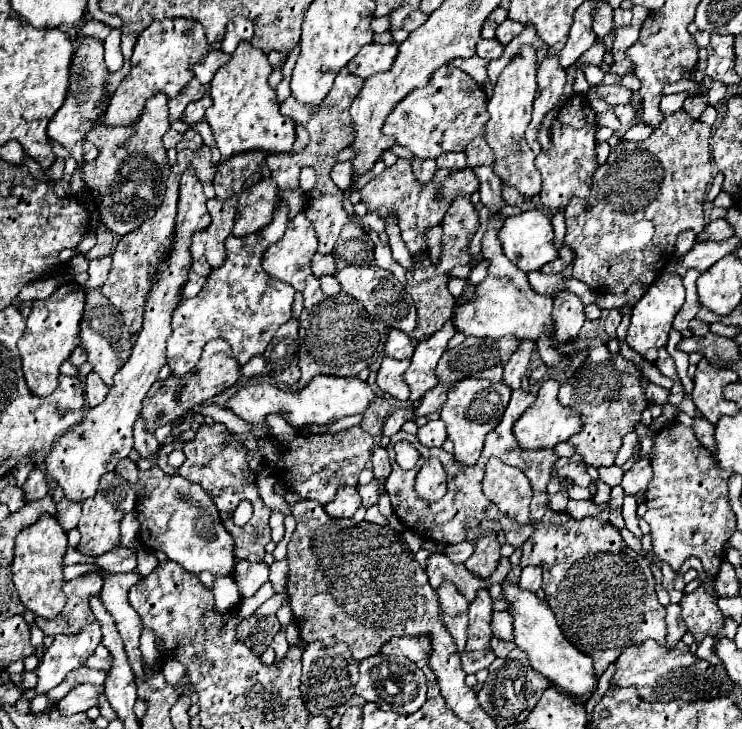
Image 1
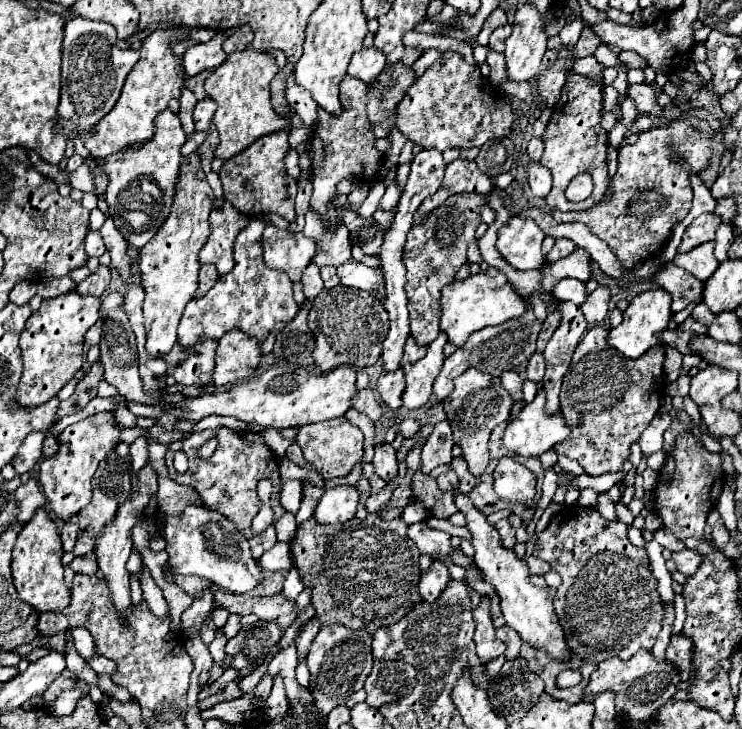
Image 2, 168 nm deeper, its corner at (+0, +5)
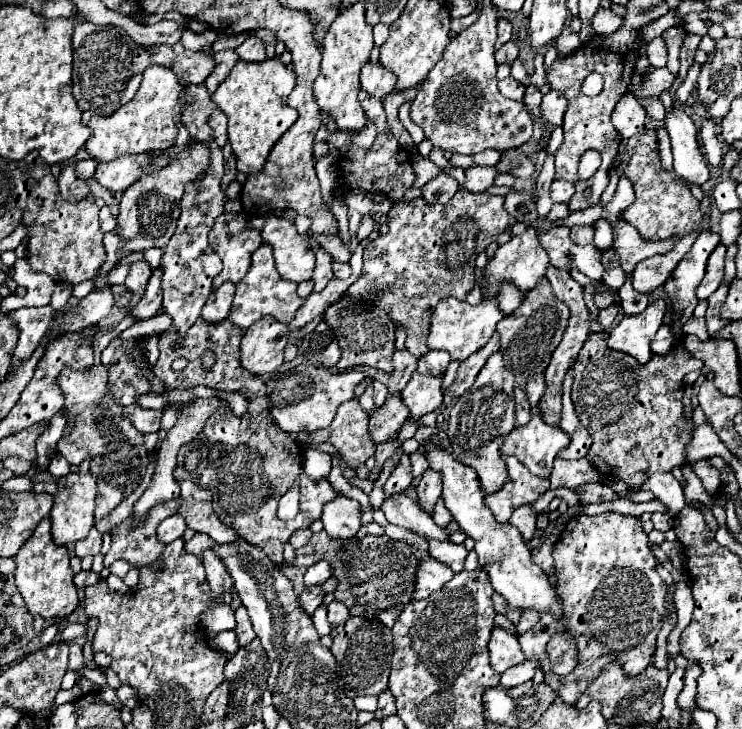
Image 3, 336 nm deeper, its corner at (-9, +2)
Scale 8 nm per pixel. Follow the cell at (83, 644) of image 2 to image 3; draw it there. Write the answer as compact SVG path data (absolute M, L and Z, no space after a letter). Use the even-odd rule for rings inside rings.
M74 623L74 624L68 624L63 630L62 630L62 639L65 642L70 642L73 640L73 638L80 637L80 636L87 636L89 634L89 628L85 624L81 623Z

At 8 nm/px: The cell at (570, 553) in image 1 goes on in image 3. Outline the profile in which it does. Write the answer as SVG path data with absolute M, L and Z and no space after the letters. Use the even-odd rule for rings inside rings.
M603 512L595 516L575 516L565 524L565 530L561 532L555 548L553 548L553 560L555 560L555 590L565 602L565 630L567 634L573 634L577 644L577 666L567 676L555 676L550 671L550 662L546 653L546 647L552 637L552 616L544 612L537 623L529 632L519 636L523 654L527 660L537 660L541 664L541 670L545 672L545 682L555 690L557 696L563 698L567 704L575 704L579 696L587 690L589 682L597 678L597 674L605 668L609 662L619 662L625 670L625 674L641 674L655 654L655 642L657 634L665 620L665 592L667 586L661 580L661 576L655 570L655 556L649 550L647 534L641 528L641 522L633 516Z

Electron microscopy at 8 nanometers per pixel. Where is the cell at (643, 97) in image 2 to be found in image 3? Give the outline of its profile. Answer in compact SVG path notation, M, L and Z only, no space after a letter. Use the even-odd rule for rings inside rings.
M673 106L665 116L665 130L671 138L675 172L686 180L694 180L697 185L703 184L709 179L709 166L699 150L693 120L679 106Z

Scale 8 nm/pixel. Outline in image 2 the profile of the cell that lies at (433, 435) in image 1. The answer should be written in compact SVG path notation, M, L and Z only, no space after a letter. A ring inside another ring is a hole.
M442 421L438 425L434 425L432 435L428 437L426 445L422 447L422 473L430 473L434 467L442 465L442 463L450 463L452 461L452 429L448 425L448 421Z

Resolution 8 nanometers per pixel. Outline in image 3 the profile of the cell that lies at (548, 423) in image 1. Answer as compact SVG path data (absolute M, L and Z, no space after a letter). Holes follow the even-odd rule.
M533 414L529 424L513 428L501 444L501 454L517 456L533 474L547 478L555 456L569 446L569 436L559 426L549 426L541 414Z

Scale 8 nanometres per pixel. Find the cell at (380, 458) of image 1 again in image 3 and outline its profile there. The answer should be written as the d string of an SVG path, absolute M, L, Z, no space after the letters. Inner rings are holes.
M403 454L401 460L397 462L397 466L391 470L391 476L389 480L385 482L385 494L393 496L401 490L405 490L413 480L413 472L411 472L411 462L409 462L409 456Z

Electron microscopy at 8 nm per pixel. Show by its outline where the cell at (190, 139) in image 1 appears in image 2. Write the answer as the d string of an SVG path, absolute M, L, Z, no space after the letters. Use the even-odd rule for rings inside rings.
M212 127L210 129L210 137L198 147L198 153L202 155L202 169L204 169L204 173L212 171L212 159L214 159L216 147L218 147L218 135L216 135L216 129Z

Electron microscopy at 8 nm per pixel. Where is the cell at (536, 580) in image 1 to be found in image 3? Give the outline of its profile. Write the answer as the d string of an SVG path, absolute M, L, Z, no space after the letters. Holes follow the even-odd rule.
M551 536L551 538L547 538L547 540L543 542L543 546L539 548L539 552L533 554L533 562L535 562L537 566L541 566L541 570L543 570L547 576L553 576L553 572L555 572L555 568L553 568L553 558L551 558L553 546L555 546L555 538Z

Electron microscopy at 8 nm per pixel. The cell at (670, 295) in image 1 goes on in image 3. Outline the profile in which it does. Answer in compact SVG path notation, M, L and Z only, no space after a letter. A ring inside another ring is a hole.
M663 298L651 300L649 306L641 314L625 316L619 326L613 328L609 334L609 348L631 354L641 364L649 362L651 352L651 340L659 326L663 324L663 318L667 314L667 302Z

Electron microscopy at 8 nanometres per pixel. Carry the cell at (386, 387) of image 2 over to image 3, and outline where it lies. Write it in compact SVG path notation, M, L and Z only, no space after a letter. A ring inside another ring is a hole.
M389 394L383 408L375 410L375 414L369 420L369 432L373 442L385 442L389 438L395 438L401 424L409 418L409 410L405 410L405 404L401 402L399 394Z

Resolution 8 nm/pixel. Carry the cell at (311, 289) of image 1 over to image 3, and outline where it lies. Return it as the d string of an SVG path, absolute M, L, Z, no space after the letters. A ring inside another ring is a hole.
M319 250L317 252L317 264L315 264L315 272L313 272L313 282L315 282L315 292L323 292L323 288L327 286L327 282L333 278L331 272L331 260L329 254Z

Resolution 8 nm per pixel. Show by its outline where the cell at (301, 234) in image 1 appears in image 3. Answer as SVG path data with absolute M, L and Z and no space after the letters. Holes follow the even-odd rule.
M275 214L251 218L251 226L261 226L261 238L273 246L275 268L285 280L311 280L315 254L319 250L319 242L315 242L313 236L297 234L293 220L279 218Z

